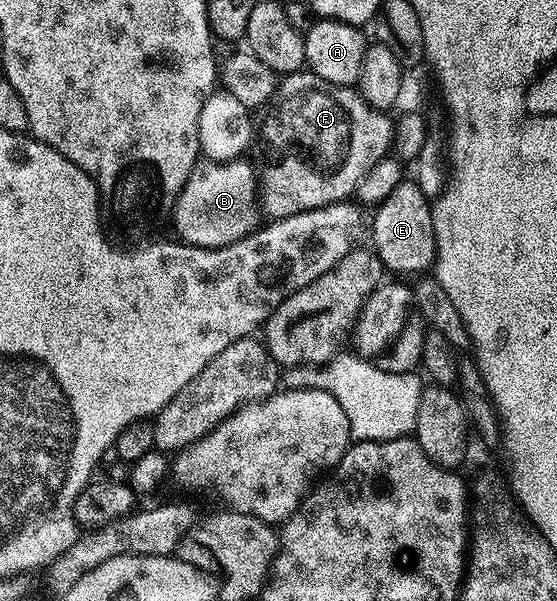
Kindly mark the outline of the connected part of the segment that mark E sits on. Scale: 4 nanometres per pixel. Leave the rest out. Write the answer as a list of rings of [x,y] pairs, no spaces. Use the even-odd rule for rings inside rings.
[[[402,179],[399,187],[376,206],[373,217],[371,248],[386,270],[393,273],[422,274],[437,259],[437,240],[433,226],[431,198],[412,179]]]

